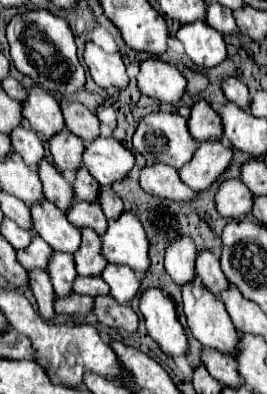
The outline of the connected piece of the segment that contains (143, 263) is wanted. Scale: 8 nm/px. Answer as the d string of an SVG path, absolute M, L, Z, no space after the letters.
M124 212L118 220L108 220L102 254L108 262L130 266L136 274L144 274L150 268L148 238L134 214Z

